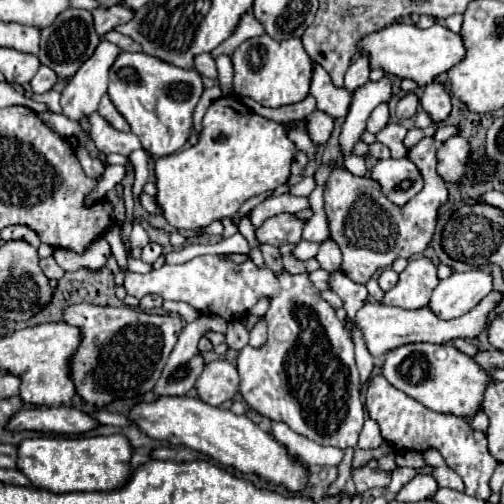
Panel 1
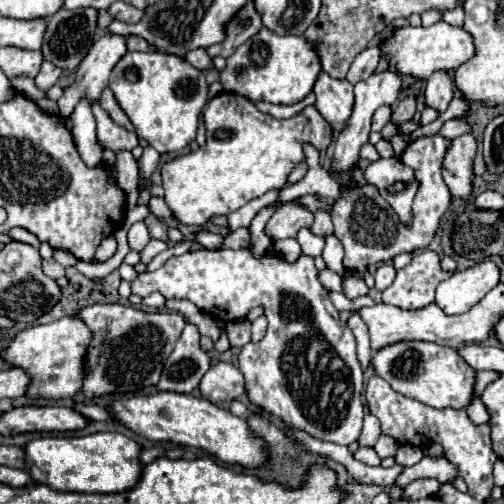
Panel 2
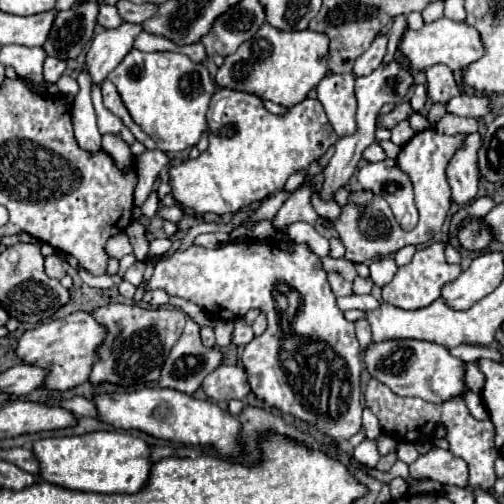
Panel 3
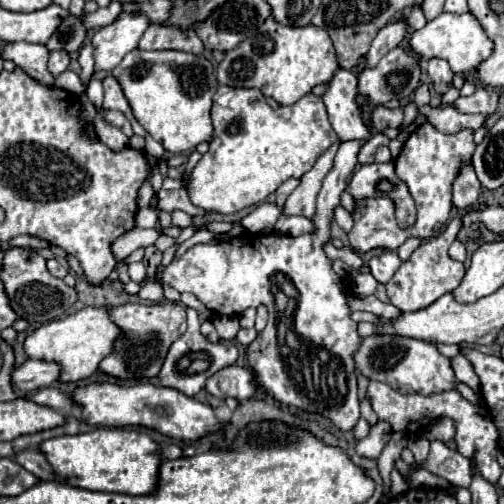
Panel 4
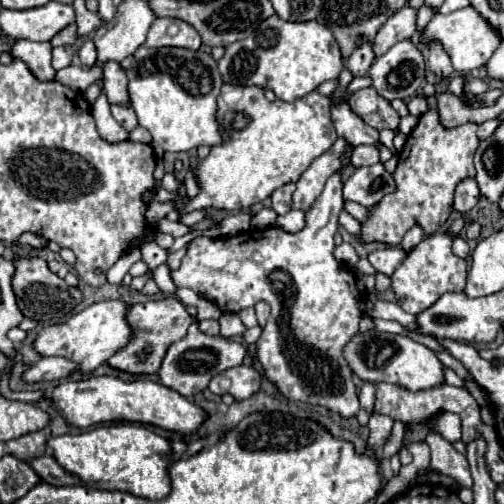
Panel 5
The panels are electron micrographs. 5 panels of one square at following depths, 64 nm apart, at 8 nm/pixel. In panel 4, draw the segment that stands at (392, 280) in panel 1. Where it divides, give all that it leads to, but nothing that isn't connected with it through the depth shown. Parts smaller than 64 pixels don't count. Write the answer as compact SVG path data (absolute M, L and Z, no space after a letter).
M382 252L380 256L370 260L372 276L378 278L378 282L388 282L388 278L394 276L396 268L398 268L398 256L394 256L394 252Z

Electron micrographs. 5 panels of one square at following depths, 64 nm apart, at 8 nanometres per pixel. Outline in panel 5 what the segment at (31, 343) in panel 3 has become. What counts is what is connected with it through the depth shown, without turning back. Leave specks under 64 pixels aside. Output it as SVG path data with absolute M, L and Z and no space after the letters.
M106 300L92 304L86 310L72 316L66 324L48 326L46 330L42 330L38 340L34 342L34 348L42 356L64 356L78 362L80 372L92 372L132 340L134 332L126 320L128 308L130 306L122 300Z

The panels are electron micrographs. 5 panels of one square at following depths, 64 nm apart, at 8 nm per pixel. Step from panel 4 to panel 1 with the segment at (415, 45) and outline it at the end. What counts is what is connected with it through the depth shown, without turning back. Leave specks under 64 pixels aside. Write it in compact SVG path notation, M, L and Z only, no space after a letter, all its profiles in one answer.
M392 24L388 28L382 28L380 32L366 36L358 44L358 50L368 52L372 56L370 68L382 68L386 74L398 78L412 78L420 86L426 86L436 76L448 72L448 68L464 60L464 52L466 52L464 38L442 24L434 24L428 30L422 30L414 24Z

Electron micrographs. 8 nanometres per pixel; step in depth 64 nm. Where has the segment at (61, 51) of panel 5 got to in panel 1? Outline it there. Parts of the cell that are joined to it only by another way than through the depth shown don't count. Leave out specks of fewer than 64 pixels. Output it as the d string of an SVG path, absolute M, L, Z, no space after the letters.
M40 66L40 70L36 72L36 76L30 80L30 84L32 84L32 90L36 94L42 94L42 92L50 90L56 84L56 80L58 80L58 76L56 76L56 72L52 72L52 68Z

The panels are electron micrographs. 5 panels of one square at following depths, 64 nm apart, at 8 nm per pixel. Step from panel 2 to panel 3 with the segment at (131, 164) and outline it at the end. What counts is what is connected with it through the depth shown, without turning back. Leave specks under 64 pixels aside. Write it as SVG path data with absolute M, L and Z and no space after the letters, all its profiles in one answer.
M102 136L102 148L116 160L118 166L128 166L134 160L130 146L124 144L120 136Z

